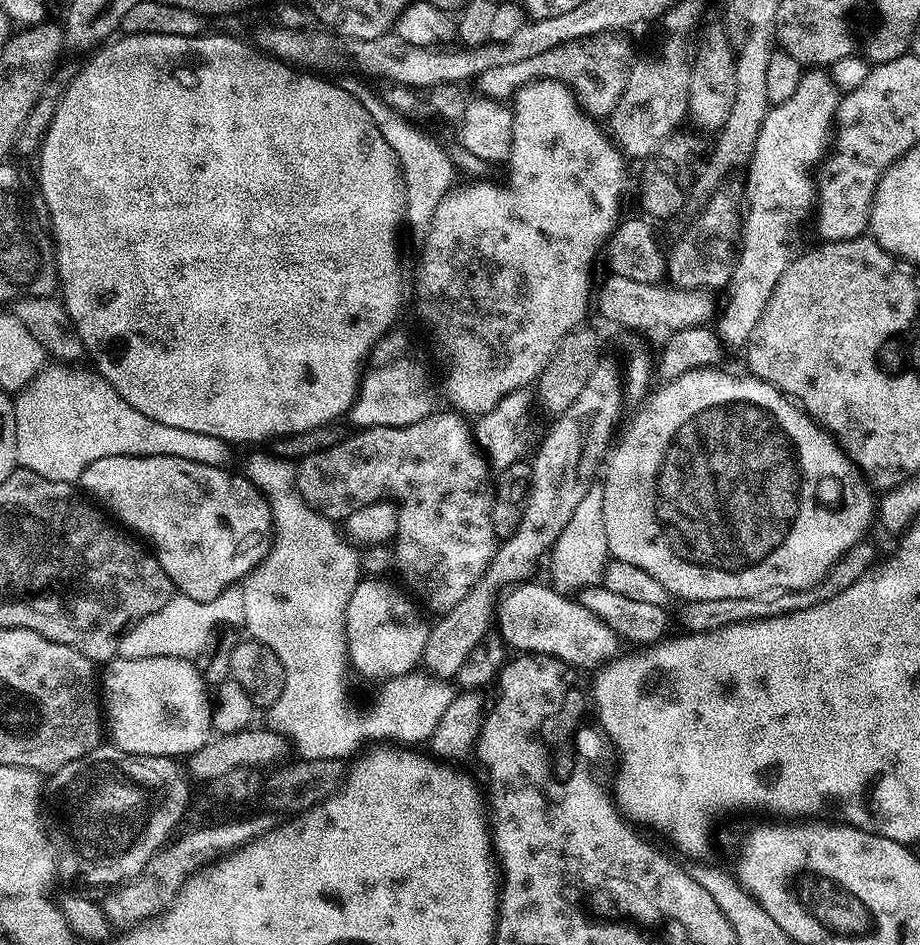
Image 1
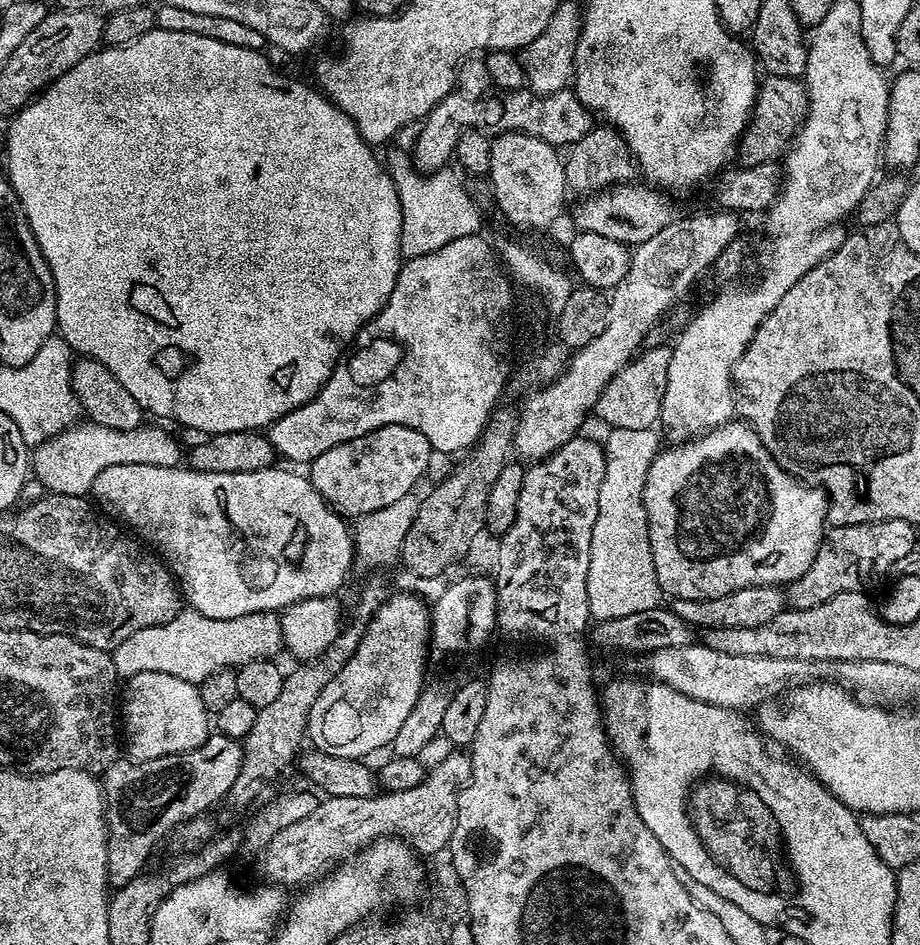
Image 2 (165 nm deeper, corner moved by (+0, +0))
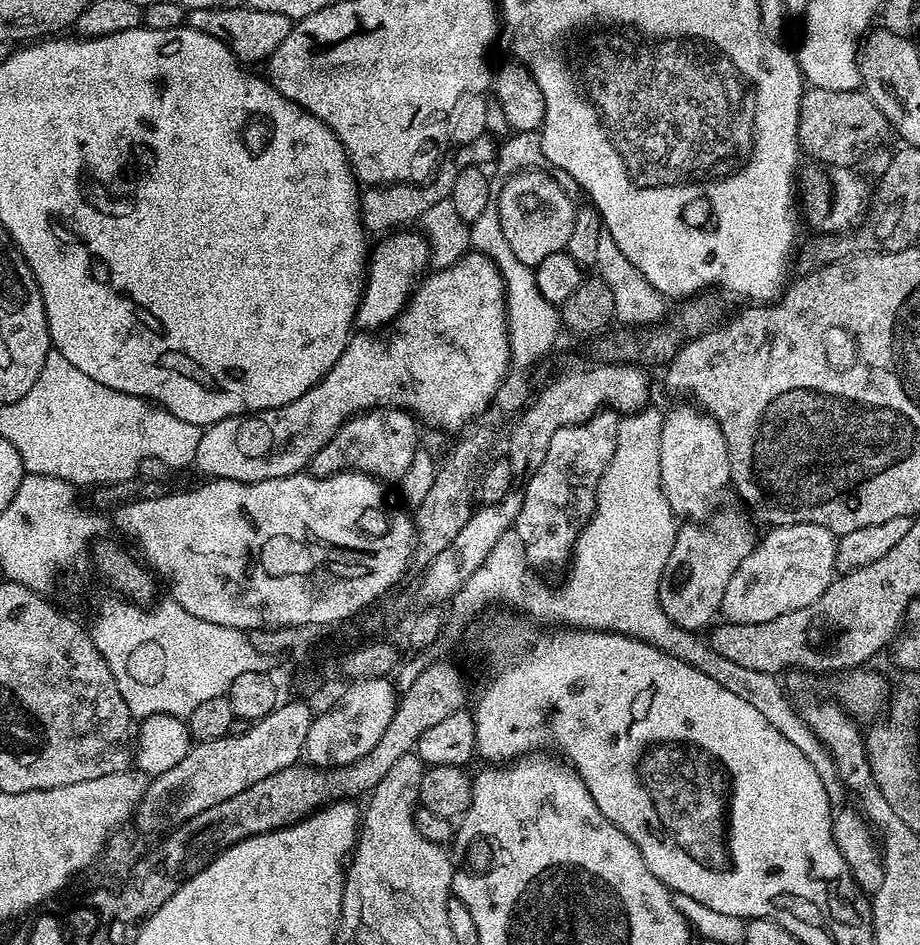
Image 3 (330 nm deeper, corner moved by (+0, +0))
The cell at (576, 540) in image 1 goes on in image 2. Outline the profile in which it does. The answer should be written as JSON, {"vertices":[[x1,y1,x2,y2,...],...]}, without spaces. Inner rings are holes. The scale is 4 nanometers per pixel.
{"vertices":[[655,427,646,430,622,430,613,428,603,441,606,470,602,474,602,490,598,490,598,518,594,522,594,534,590,542,590,574,588,597,592,620,626,618,626,614,638,614,638,610,650,610,661,603,660,583,654,574,654,558,650,554,648,519,644,505,646,474,662,448,662,436]]}

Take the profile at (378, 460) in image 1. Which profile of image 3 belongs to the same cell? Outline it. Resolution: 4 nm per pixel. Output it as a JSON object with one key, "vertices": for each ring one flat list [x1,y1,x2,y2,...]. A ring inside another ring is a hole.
{"vertices":[[372,408,352,416,314,454,307,471,321,480,339,472,365,472,381,482,403,481,404,475,411,472,414,454,418,451,420,436,416,433,418,421,410,412,402,408]]}

